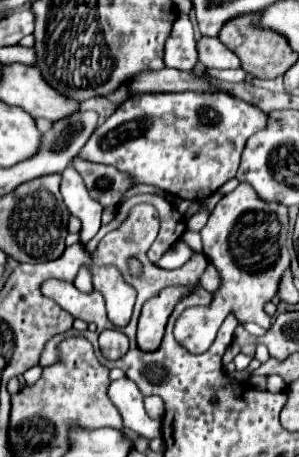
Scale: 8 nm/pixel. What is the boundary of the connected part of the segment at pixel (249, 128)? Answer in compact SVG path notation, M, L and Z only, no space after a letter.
M150 92L144 96L130 96L124 100L116 112L96 128L92 140L84 146L80 156L90 162L102 162L118 168L120 172L130 174L134 184L152 184L176 198L202 200L216 192L224 182L236 176L238 162L244 150L248 136L260 132L268 124L268 116L230 94L222 92L176 92L176 94L160 94Z

